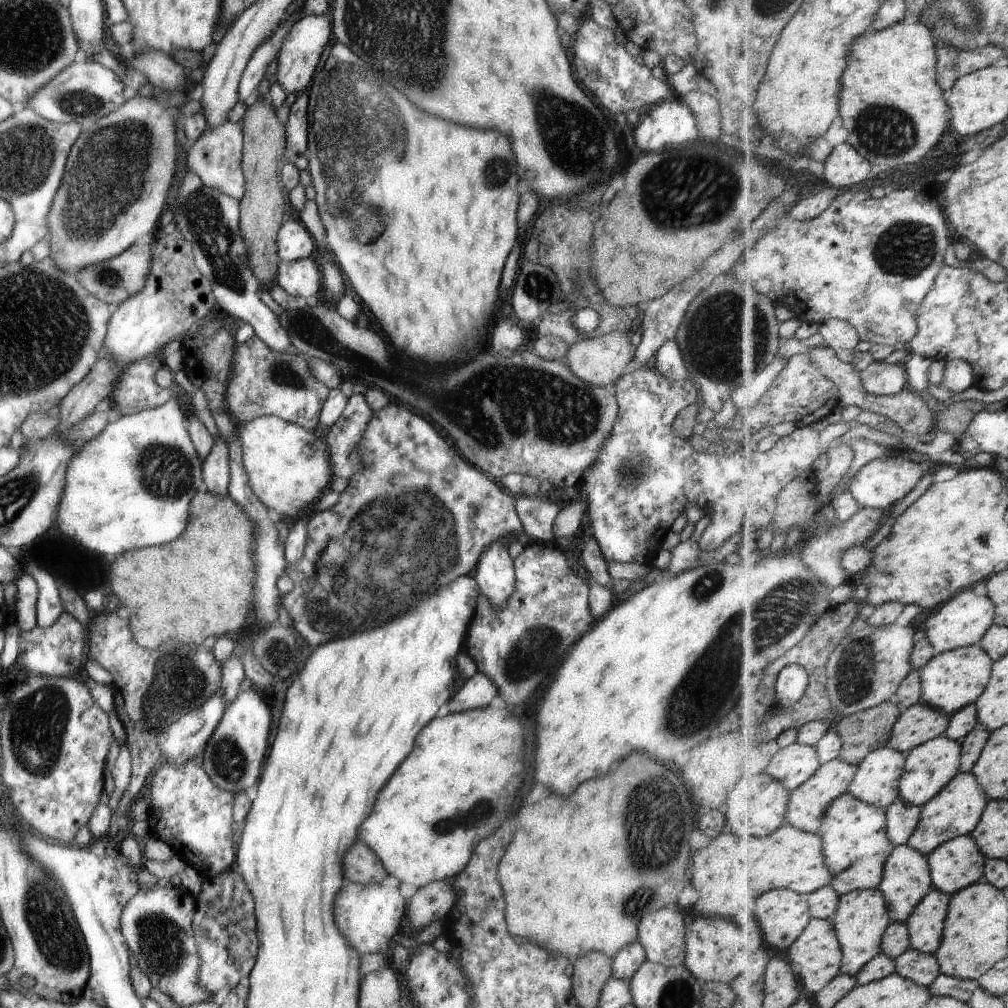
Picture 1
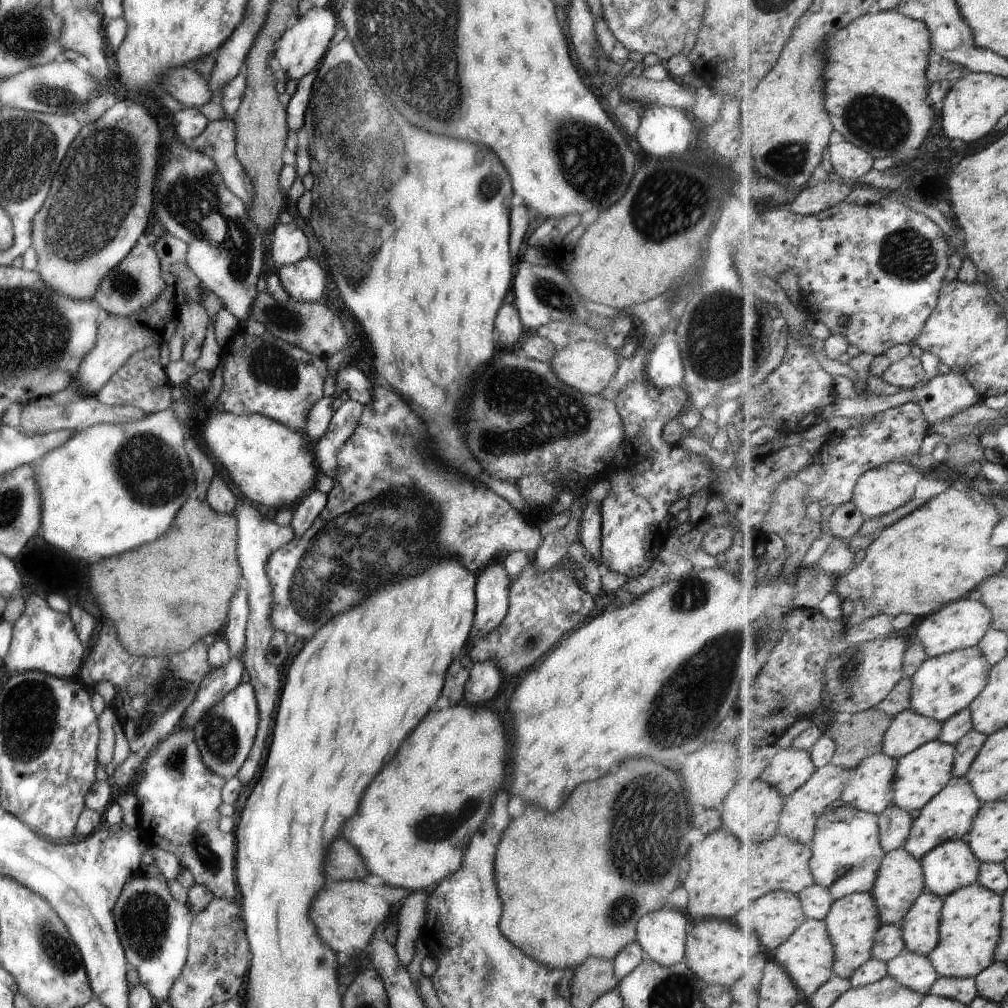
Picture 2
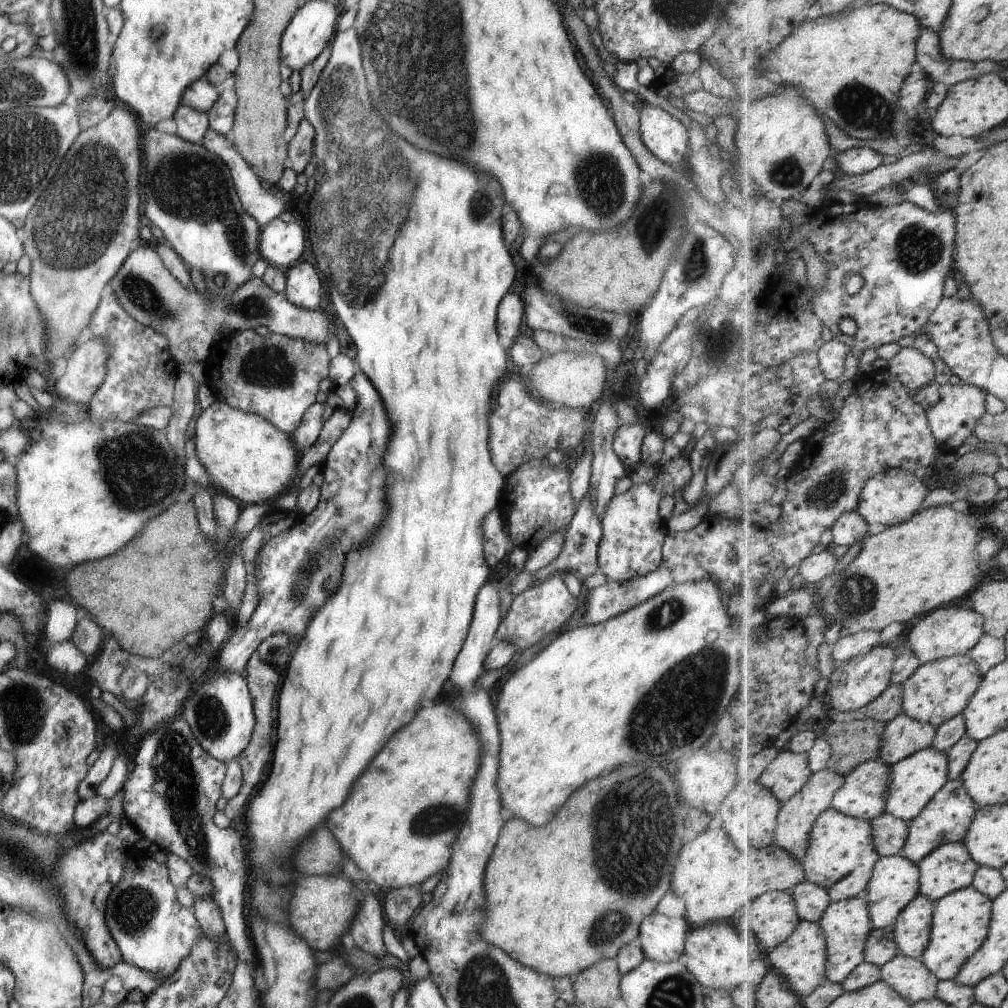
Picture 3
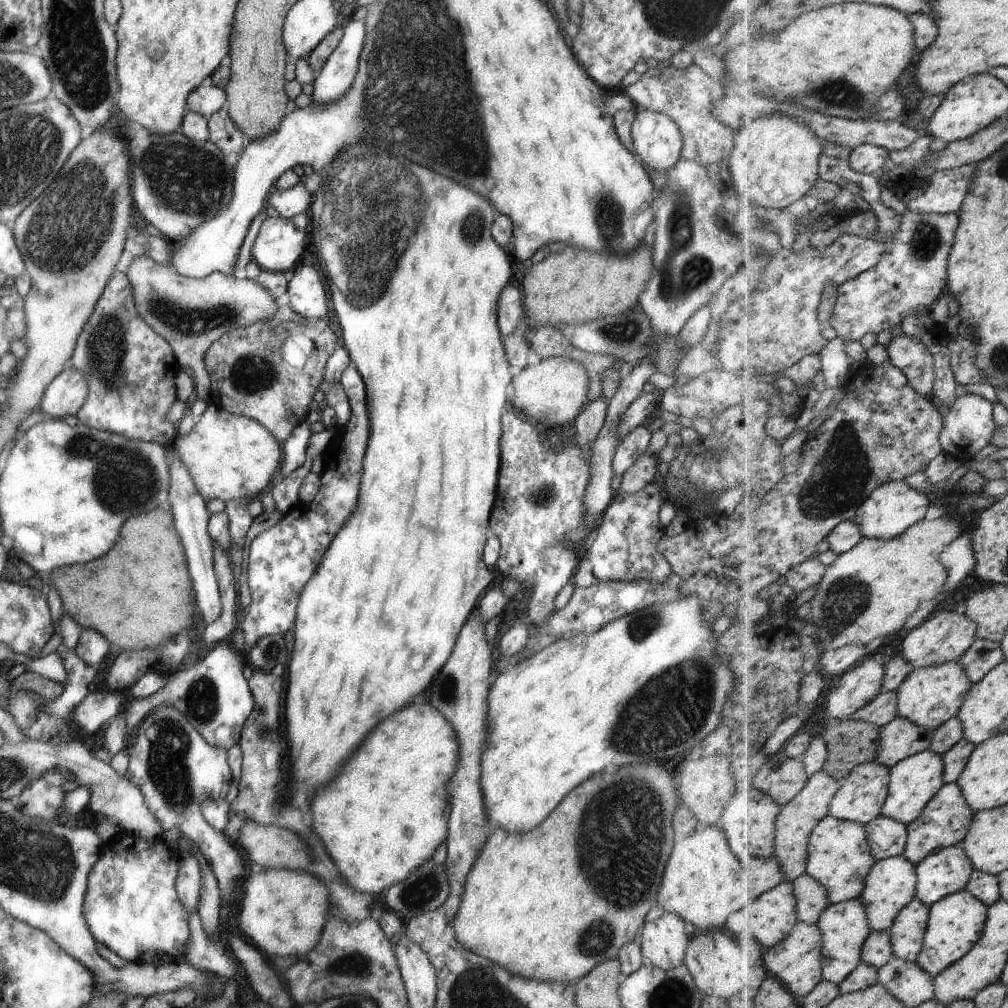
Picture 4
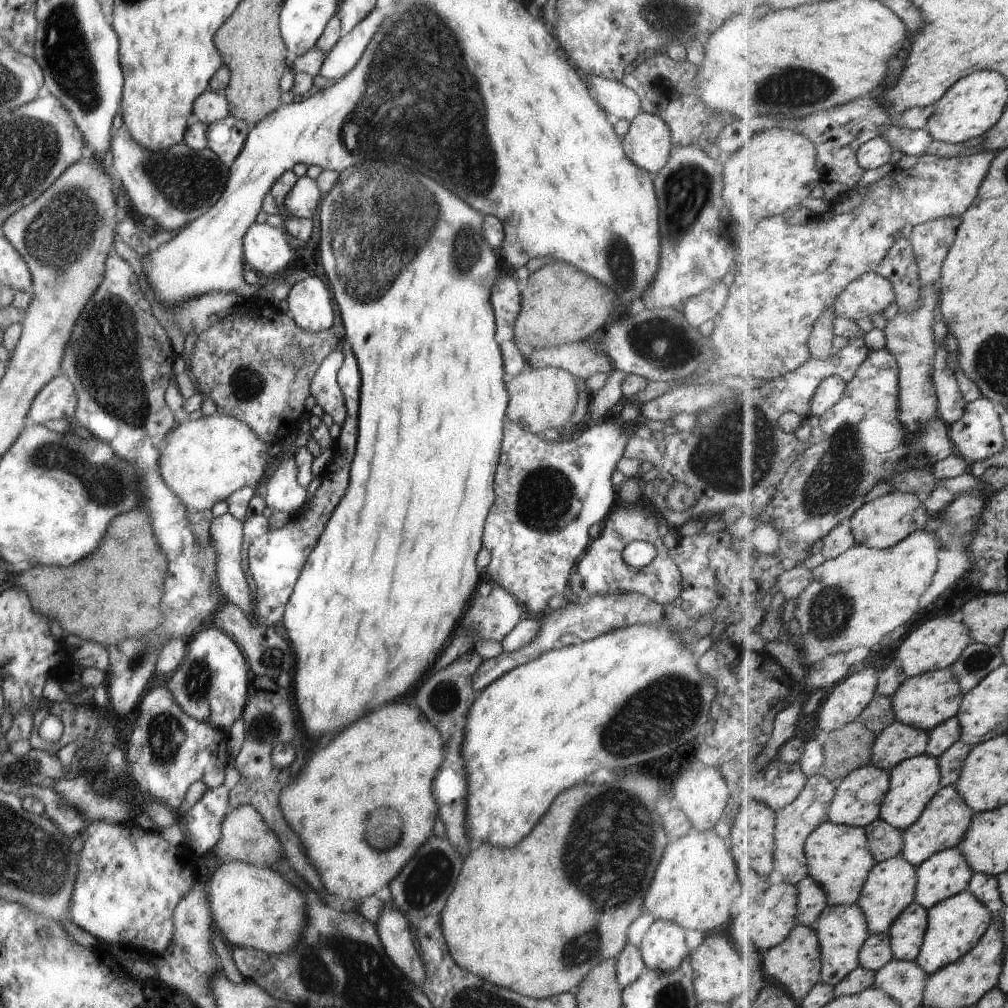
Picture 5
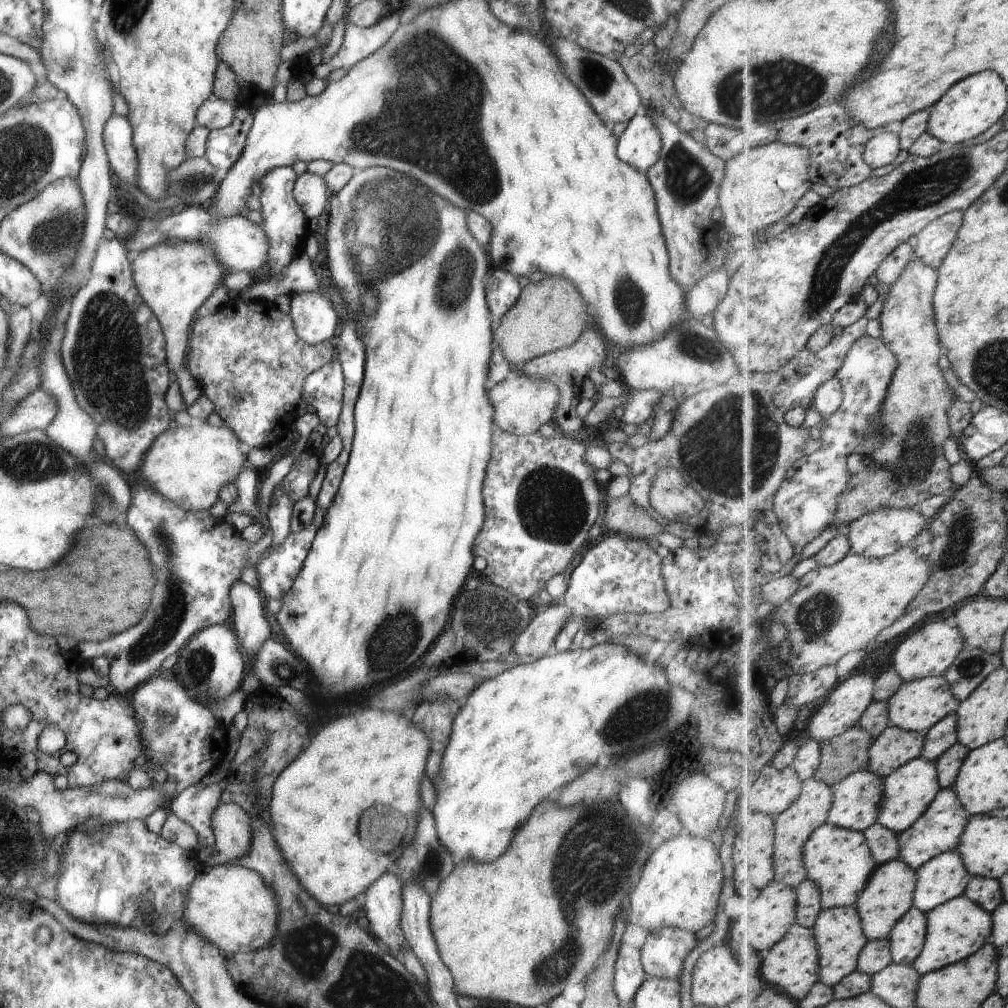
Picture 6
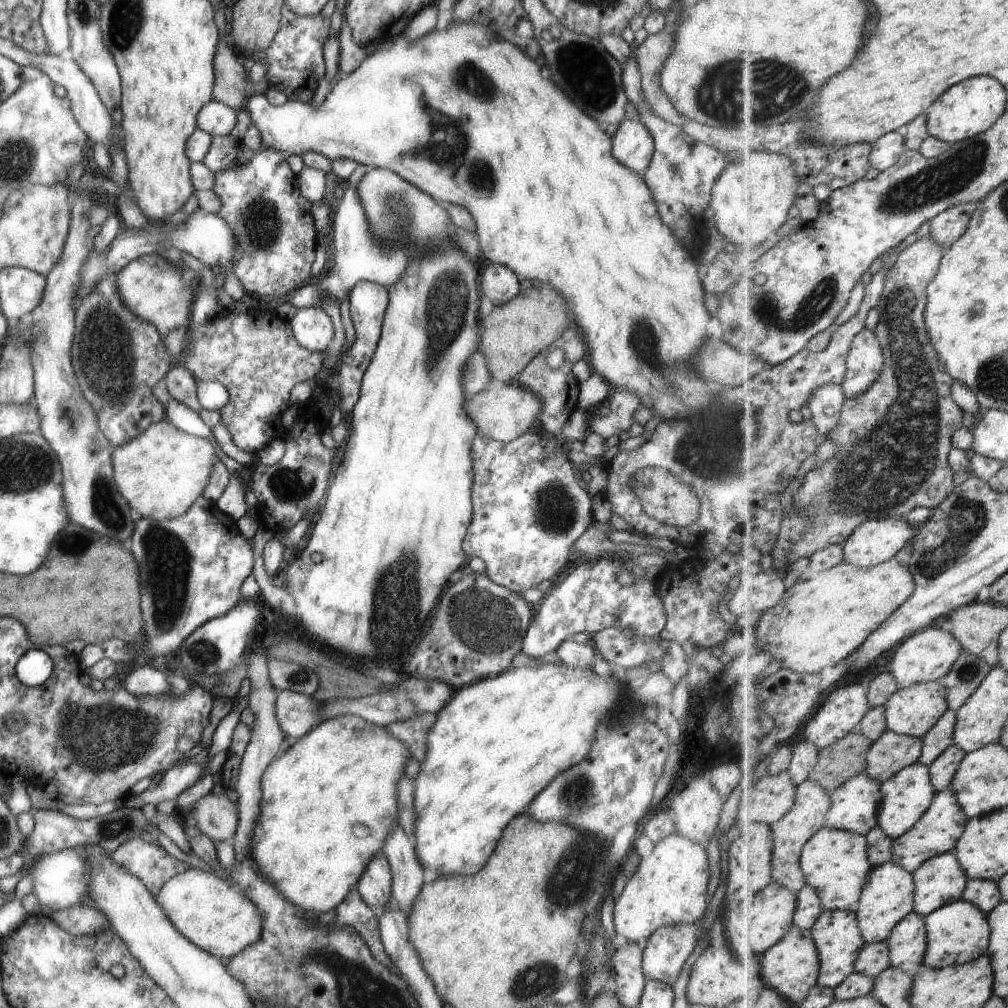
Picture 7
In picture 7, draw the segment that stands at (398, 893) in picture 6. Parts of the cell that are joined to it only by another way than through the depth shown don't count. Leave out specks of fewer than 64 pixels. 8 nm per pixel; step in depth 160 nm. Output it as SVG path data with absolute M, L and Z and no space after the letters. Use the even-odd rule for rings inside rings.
M379 852L367 863L355 886L363 902L378 913L388 907L392 898L391 883L392 876L387 859Z

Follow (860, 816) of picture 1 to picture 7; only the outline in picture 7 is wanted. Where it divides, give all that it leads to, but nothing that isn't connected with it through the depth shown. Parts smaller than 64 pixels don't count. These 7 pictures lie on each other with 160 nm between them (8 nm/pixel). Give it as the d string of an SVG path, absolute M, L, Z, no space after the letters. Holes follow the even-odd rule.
M825 826L819 833L814 834L802 853L802 869L808 884L818 892L824 911L854 909L861 900L872 868L866 835L833 827Z

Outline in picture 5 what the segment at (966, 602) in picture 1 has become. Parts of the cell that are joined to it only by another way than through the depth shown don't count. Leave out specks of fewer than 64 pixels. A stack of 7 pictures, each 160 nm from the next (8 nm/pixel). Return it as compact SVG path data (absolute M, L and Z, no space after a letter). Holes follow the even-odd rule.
M942 615L925 621L916 630L913 630L898 647L896 661L884 671L878 671L877 695L894 697L908 677L952 667L970 644L973 644L970 628L964 621L957 621L951 615Z

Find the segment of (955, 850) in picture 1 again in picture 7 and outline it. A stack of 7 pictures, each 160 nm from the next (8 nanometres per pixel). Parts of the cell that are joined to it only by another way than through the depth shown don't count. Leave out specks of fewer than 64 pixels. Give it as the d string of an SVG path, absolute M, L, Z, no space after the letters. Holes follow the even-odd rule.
M954 852L933 857L914 872L914 911L921 916L964 899L970 879Z

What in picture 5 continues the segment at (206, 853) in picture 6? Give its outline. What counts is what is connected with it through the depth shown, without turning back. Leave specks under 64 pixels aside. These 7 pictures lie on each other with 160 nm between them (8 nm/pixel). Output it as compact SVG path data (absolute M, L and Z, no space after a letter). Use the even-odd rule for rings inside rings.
M249 805L238 806L229 810L222 820L217 844L212 849L213 856L217 856L222 863L241 861L260 867L271 867L284 858L279 839L263 822L259 813Z

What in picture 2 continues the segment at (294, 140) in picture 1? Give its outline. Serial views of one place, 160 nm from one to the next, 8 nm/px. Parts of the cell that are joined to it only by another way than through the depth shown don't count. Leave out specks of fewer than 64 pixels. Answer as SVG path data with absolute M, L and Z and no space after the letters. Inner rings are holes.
M318 68L309 70L305 76L299 78L297 82L297 88L287 104L287 129L298 132L299 128L303 127L303 118L305 118L305 110L307 104L309 104L309 98L311 98L311 88L313 88L313 82L318 75Z

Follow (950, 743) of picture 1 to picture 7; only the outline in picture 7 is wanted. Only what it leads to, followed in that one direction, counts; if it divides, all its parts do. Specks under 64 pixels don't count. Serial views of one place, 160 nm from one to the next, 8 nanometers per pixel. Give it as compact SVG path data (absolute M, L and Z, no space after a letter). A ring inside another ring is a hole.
M915 763L901 770L893 778L881 784L884 798L880 804L879 827L892 839L907 834L928 812L933 804L937 790L933 786L930 767Z

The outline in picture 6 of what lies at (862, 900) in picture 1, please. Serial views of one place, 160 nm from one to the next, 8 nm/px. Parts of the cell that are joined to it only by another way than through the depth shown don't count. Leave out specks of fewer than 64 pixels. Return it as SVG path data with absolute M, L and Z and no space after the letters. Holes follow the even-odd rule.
M855 906L823 909L813 928L820 950L820 980L830 987L858 970L858 957L868 945L868 937Z

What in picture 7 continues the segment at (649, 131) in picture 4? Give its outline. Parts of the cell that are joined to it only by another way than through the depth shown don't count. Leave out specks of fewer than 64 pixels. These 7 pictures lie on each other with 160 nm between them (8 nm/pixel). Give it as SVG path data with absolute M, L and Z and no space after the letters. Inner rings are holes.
M623 119L613 134L610 151L620 165L642 174L651 160L653 141L639 121Z

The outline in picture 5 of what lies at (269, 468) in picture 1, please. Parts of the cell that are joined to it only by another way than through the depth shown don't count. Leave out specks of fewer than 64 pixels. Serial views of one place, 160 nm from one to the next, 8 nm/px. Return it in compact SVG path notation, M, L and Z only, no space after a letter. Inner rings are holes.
M215 412L177 423L166 434L159 451L158 471L181 504L189 512L197 512L210 509L240 488L256 488L272 461L266 451L268 446L244 422Z

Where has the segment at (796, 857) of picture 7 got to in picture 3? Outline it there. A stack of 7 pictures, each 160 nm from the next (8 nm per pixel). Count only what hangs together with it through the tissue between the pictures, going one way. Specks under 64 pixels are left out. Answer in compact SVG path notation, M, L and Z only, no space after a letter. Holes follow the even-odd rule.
M829 768L812 773L812 777L804 788L782 805L776 828L775 844L788 850L794 857L803 862L808 854L812 830L816 820L826 810L833 807L834 798L838 790L845 784L845 781L847 781L845 775Z

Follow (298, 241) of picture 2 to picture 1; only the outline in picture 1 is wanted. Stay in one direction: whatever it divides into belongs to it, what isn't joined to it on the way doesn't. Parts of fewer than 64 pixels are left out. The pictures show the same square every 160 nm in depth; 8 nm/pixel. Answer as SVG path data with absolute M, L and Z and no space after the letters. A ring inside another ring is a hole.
M288 220L277 230L277 256L281 261L305 259L313 252L313 240L297 220Z

